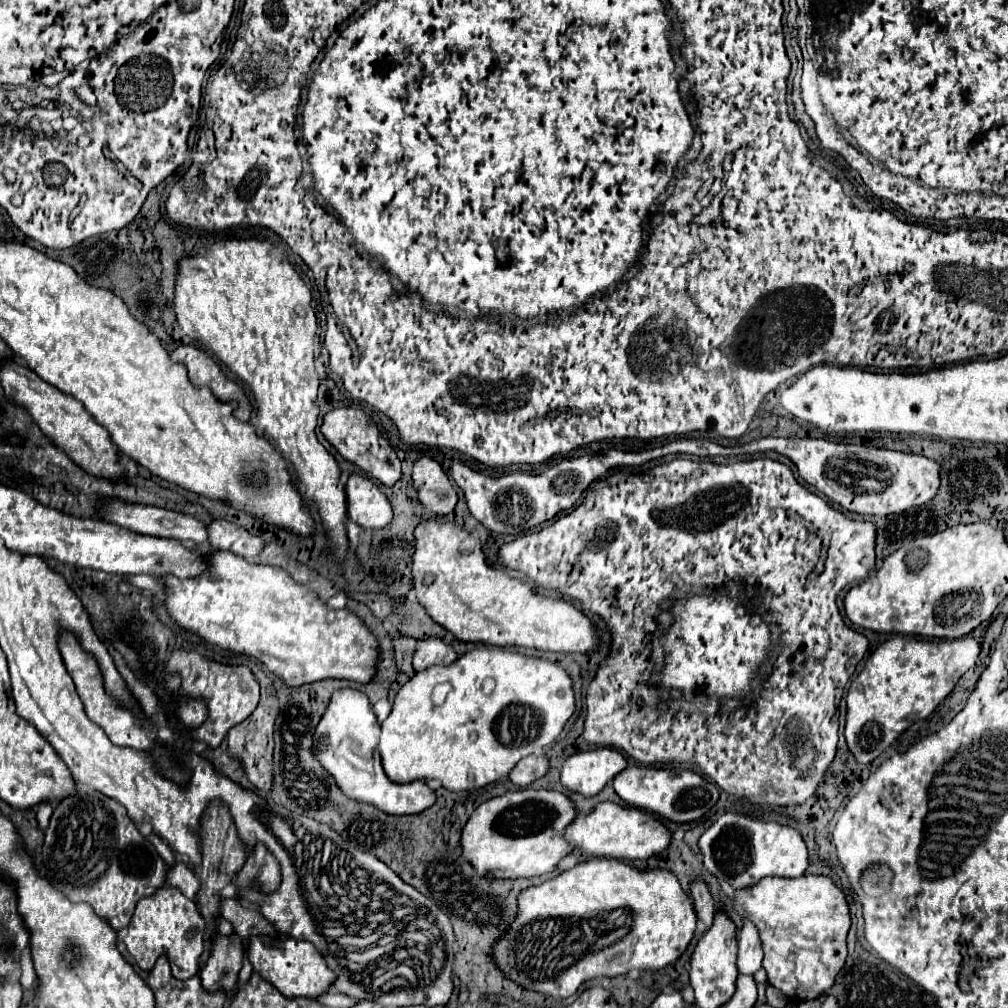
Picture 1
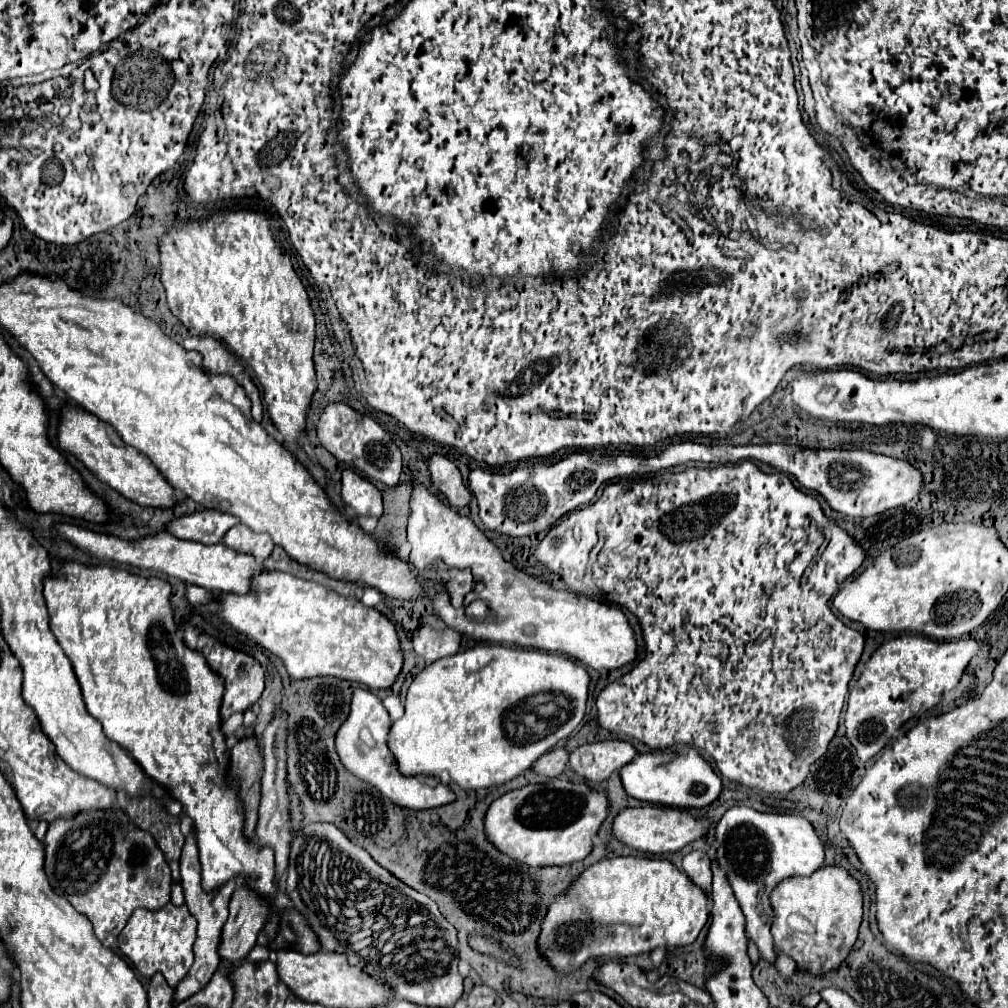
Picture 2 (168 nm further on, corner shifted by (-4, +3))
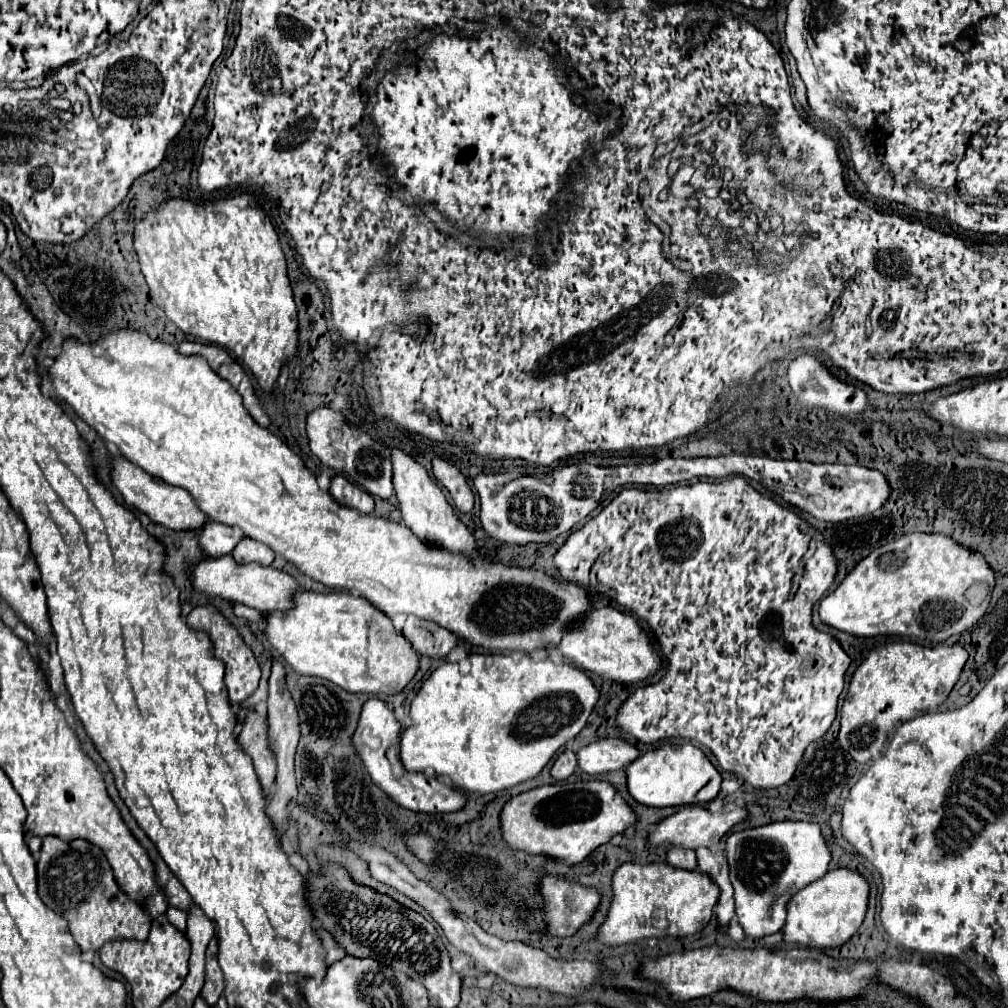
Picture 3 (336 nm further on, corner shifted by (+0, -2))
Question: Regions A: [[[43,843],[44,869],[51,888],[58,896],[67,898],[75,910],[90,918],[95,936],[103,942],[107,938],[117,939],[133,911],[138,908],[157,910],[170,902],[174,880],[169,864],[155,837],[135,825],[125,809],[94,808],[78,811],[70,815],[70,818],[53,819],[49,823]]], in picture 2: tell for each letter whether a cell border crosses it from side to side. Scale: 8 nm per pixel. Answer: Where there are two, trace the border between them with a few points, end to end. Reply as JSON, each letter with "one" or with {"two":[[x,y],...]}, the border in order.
{"A":"one"}

